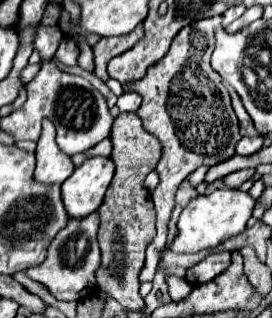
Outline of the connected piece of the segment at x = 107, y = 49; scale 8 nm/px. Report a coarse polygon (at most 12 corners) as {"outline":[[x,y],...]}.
{"outline":[[143,24],[131,34],[101,38],[92,47],[93,73],[108,80],[109,61],[143,38]]}

